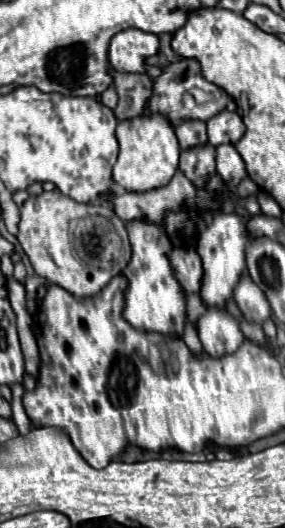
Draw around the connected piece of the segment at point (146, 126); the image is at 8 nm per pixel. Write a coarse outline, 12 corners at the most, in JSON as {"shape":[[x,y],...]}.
{"shape":[[161,114],[119,122],[113,180],[161,188],[181,148]]}

